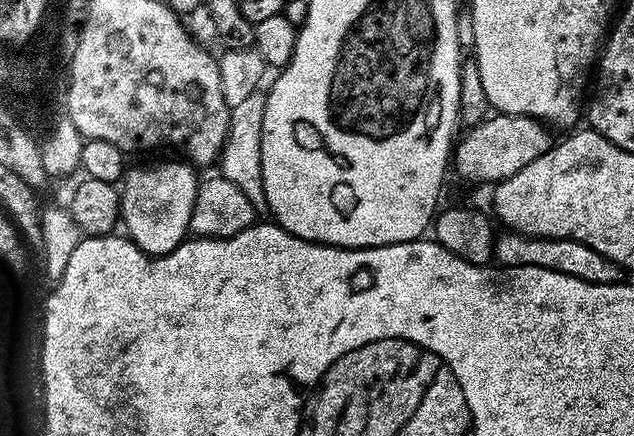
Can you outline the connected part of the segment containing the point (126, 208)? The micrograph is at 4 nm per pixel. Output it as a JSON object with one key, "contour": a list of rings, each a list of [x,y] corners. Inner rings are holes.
{"contour":[[[176,162],[180,163],[156,163],[153,167],[129,166],[118,187],[123,230],[140,250],[153,257],[170,253],[189,234],[190,213],[194,209],[198,186],[197,172],[187,162]]]}

